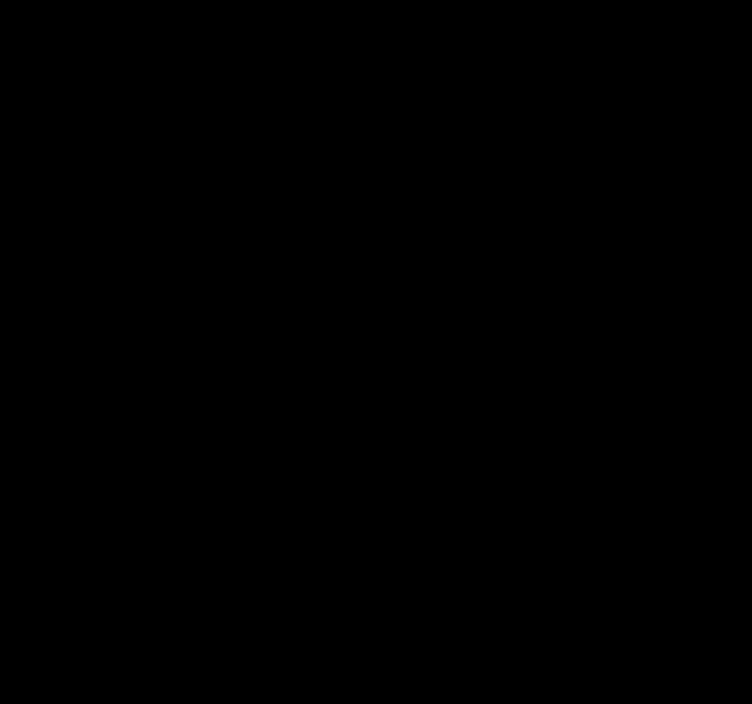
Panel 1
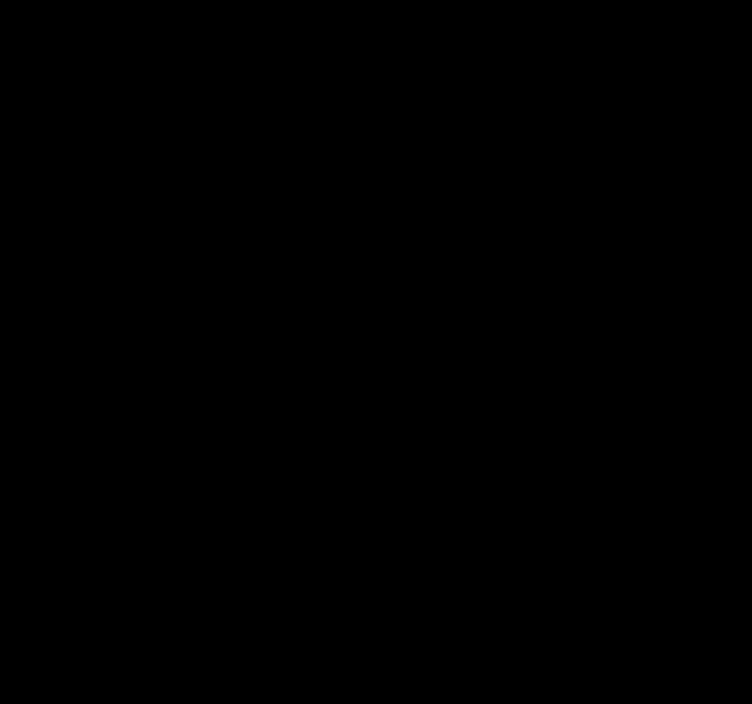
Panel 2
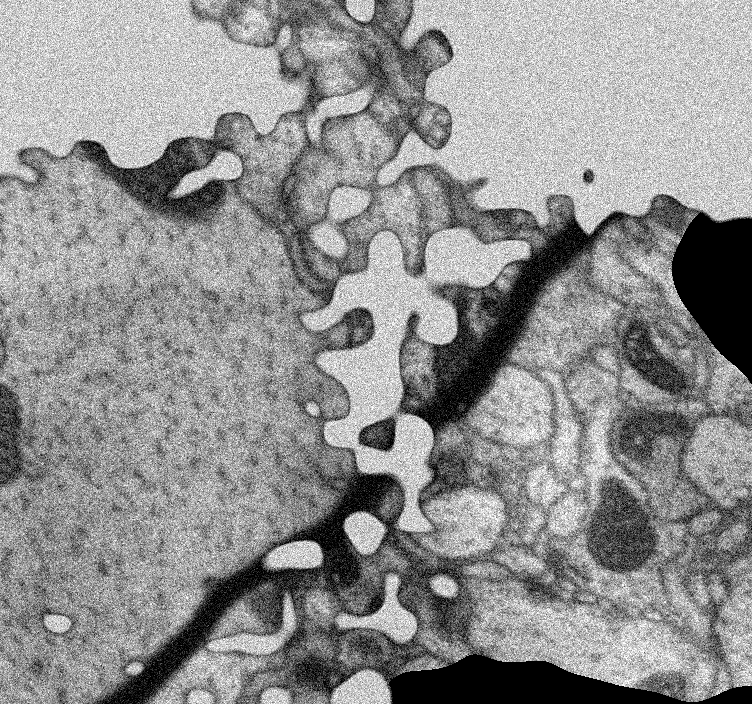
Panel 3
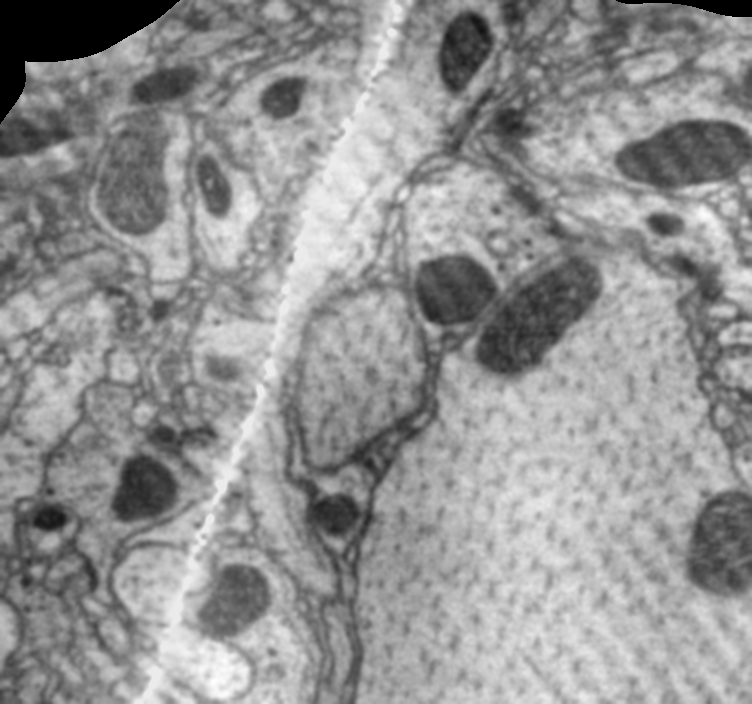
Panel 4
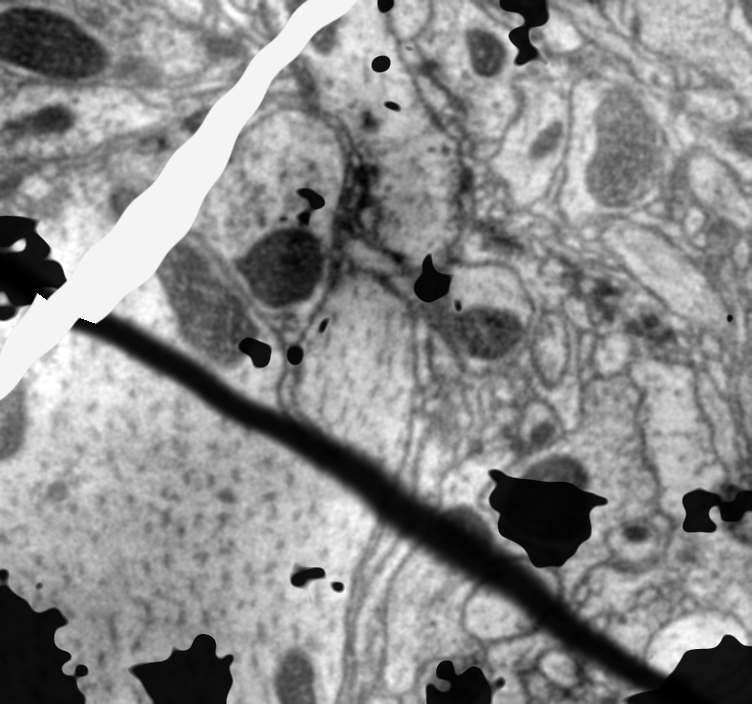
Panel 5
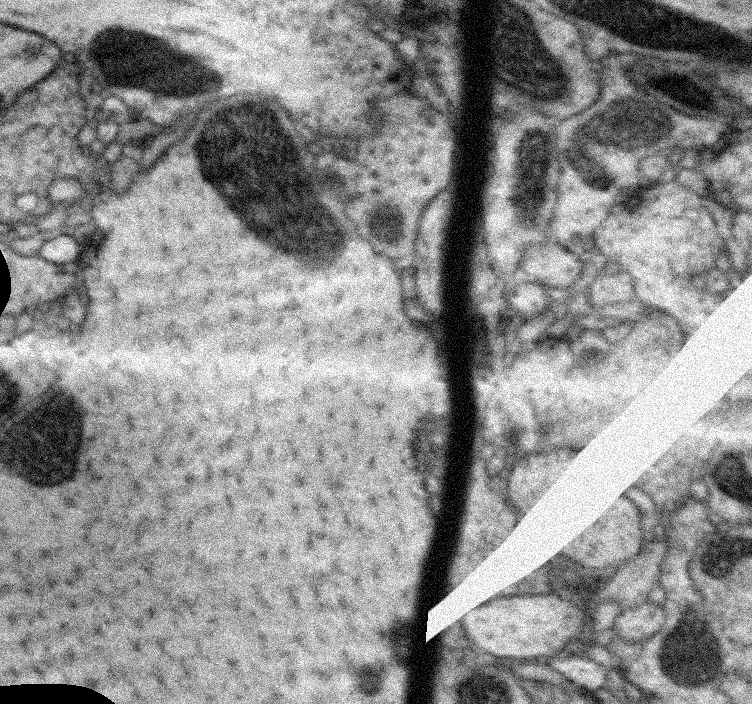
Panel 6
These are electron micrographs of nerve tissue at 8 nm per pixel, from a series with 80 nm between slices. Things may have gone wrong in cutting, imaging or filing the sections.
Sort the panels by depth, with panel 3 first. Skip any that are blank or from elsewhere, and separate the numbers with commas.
3, 6, 4, 5

